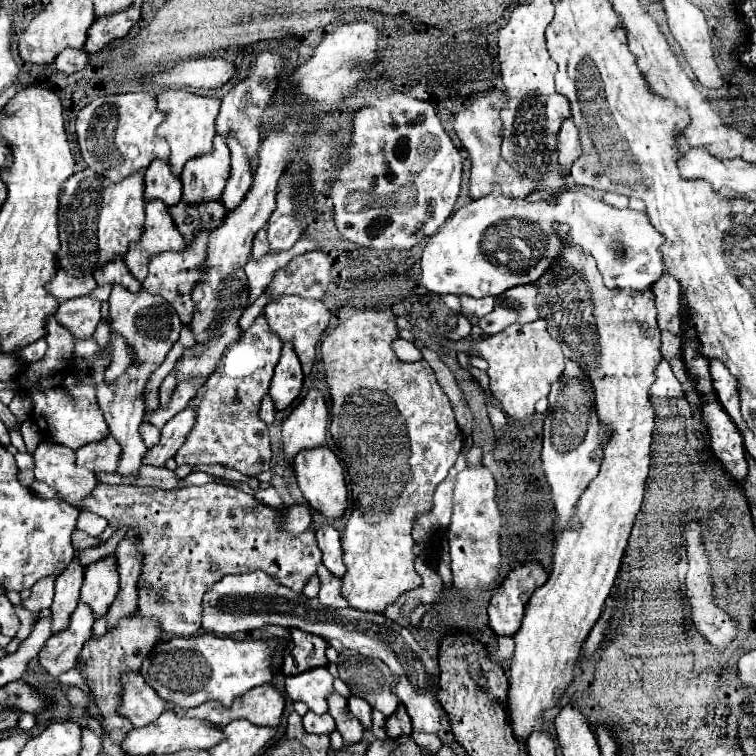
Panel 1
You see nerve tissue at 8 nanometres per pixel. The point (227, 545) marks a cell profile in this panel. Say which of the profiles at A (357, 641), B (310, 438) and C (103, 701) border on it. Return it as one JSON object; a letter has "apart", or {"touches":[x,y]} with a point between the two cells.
{"A":{"touches":[241,573]},"B":"apart","C":{"touches":[151,618]}}

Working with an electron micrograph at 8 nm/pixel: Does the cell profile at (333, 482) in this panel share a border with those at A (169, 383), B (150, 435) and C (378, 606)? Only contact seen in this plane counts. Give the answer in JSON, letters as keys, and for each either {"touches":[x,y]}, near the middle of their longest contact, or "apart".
{"A":"apart","B":"apart","C":{"touches":[345,474]}}

